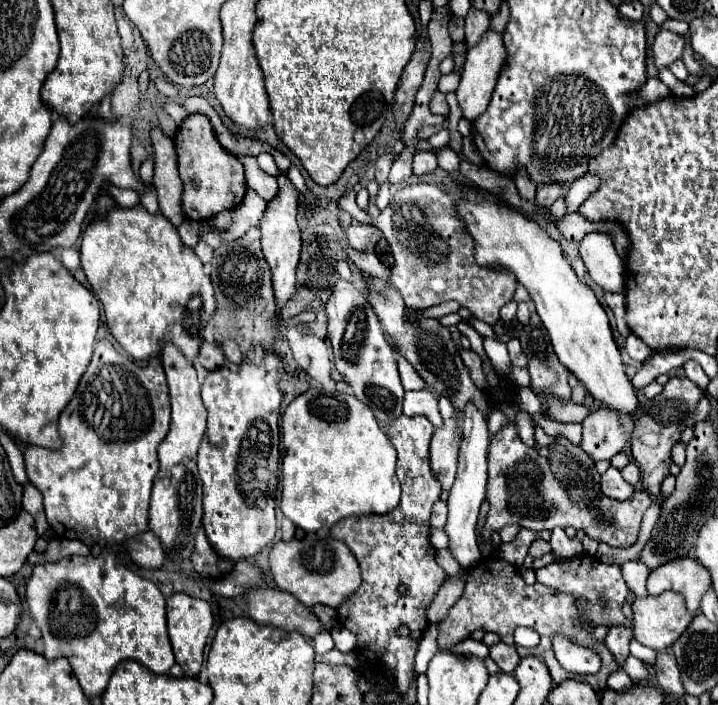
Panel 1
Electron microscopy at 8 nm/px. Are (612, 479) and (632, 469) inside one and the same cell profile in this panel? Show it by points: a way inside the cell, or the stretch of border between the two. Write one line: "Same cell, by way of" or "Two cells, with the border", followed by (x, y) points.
Two cells, with the border (621, 470), (622, 477), (624, 477), (624, 479), (635, 488)

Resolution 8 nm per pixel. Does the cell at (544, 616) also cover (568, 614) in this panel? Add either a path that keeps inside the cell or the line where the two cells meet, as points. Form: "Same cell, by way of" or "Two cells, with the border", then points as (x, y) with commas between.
Same cell, by way of (564, 613)

